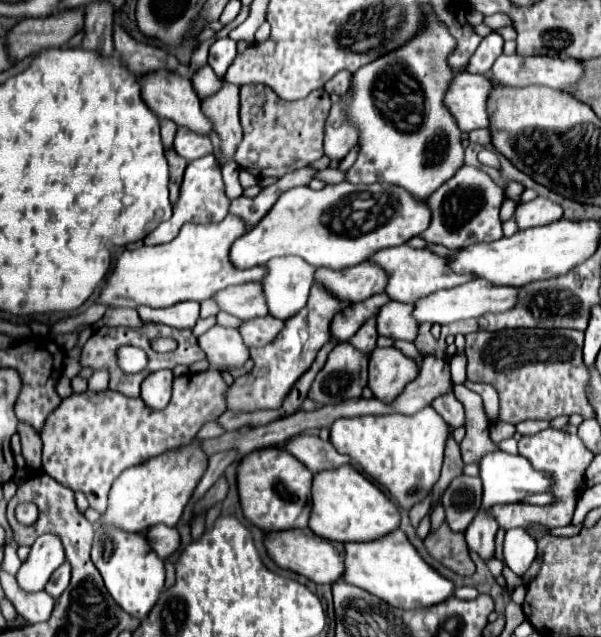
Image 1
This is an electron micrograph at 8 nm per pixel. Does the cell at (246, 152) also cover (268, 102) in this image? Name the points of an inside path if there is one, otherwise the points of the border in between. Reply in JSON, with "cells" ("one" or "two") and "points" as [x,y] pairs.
{"cells":"one","points":[[244,147],[266,120]]}

